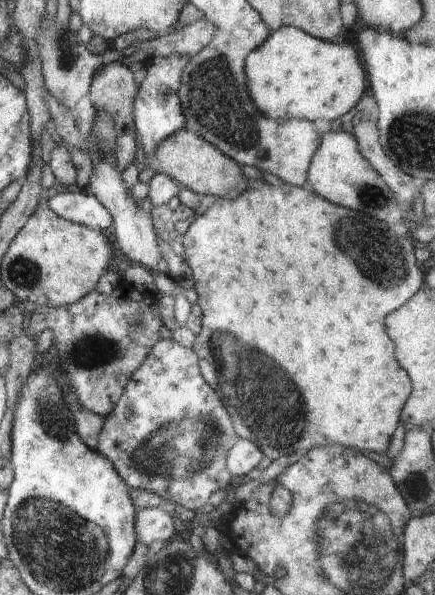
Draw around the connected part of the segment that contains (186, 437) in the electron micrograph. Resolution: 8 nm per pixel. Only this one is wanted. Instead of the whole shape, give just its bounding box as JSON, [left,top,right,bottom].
[97,338,239,512]

